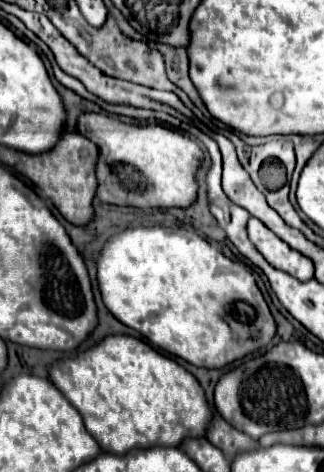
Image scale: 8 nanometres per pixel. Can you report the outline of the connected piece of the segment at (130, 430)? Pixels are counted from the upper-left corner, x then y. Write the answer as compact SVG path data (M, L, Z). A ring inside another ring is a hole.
M108 335L76 357L58 359L48 367L48 375L108 453L124 455L130 449L154 445L176 447L186 437L204 437L212 419L196 377L130 335Z

